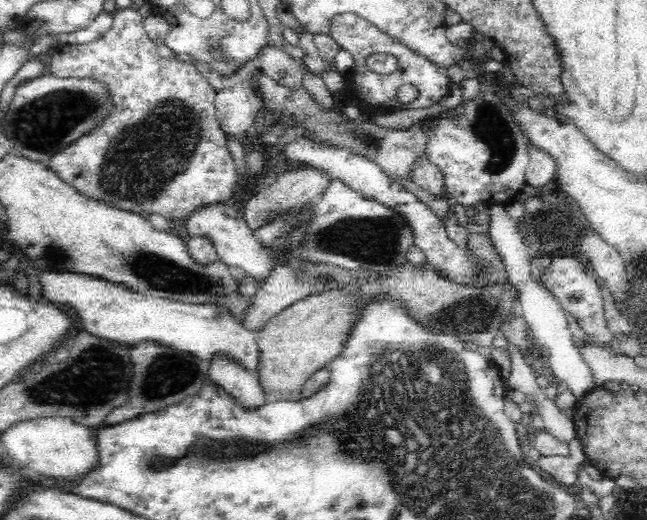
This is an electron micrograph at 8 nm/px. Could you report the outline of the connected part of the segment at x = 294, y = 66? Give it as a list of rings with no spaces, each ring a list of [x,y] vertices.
[[[261,49],[259,60],[264,75],[268,75],[285,89],[303,88],[300,65],[284,49]]]

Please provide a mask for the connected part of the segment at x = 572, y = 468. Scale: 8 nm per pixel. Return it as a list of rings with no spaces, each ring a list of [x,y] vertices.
[[[572,438],[568,442],[569,456],[554,455],[541,456],[538,459],[540,470],[548,472],[554,480],[563,486],[572,486],[577,481],[578,467],[585,461],[582,444],[578,438]]]

